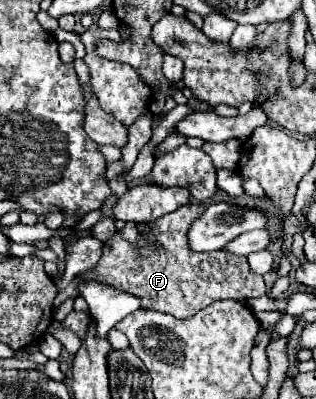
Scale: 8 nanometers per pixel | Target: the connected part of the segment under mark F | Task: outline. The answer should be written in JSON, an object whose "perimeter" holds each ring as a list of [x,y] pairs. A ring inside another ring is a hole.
{"perimeter":[[[193,201],[169,215],[159,217],[159,221],[147,223],[147,231],[139,233],[137,245],[123,239],[121,231],[115,233],[111,239],[105,241],[103,255],[97,267],[75,275],[67,289],[58,292],[53,302],[54,307],[59,307],[69,297],[77,297],[77,287],[87,281],[99,281],[119,291],[131,293],[141,299],[141,309],[169,313],[179,319],[191,317],[191,313],[197,313],[221,299],[241,301],[265,295],[265,281],[261,275],[251,273],[247,257],[235,257],[225,249],[211,253],[191,253],[191,249],[187,249],[187,229],[191,227],[191,221],[197,221],[203,215],[203,209],[203,203]],[[157,245],[161,245],[161,251],[157,249]]]}

